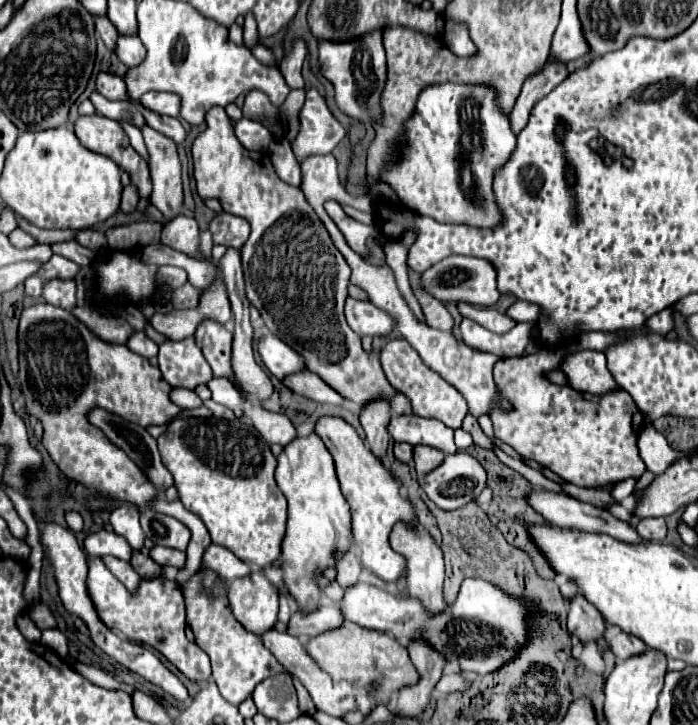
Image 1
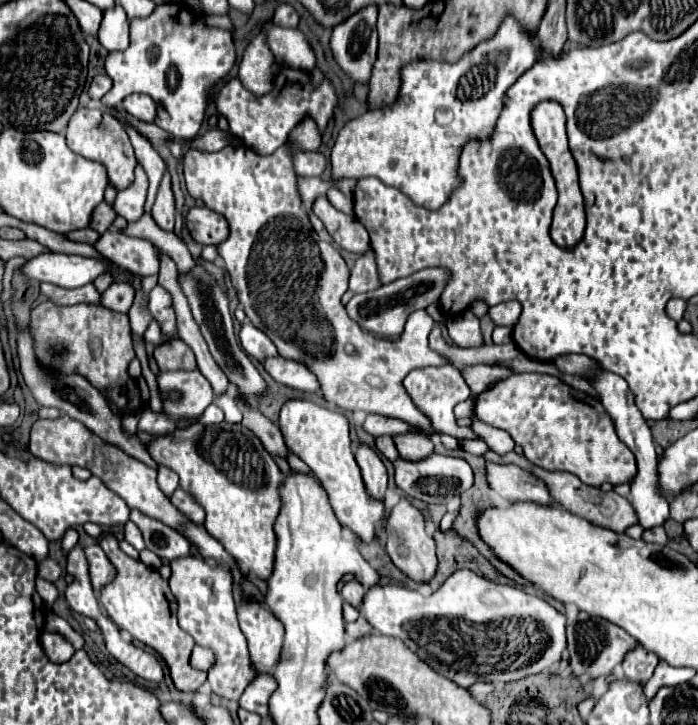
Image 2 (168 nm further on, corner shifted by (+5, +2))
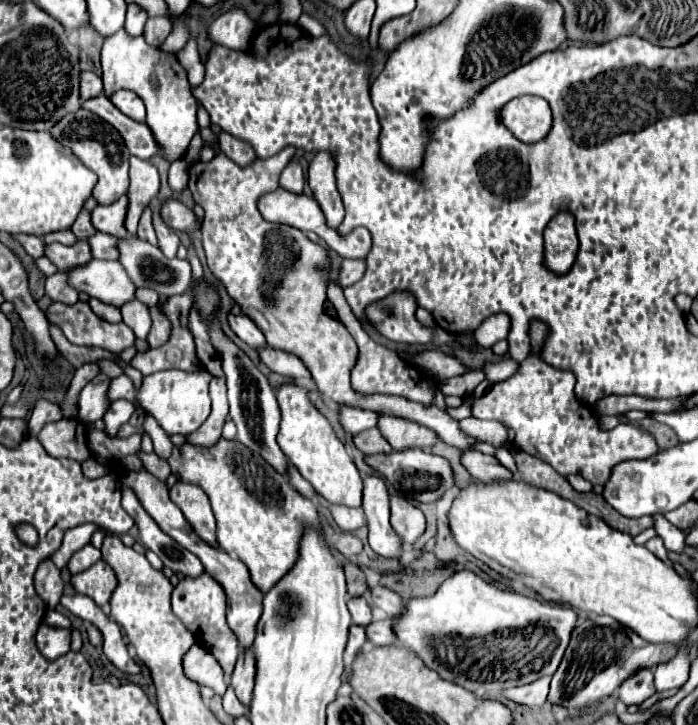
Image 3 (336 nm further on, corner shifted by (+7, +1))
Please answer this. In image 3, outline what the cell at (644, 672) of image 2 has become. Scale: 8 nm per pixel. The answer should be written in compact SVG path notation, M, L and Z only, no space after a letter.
M650 668L638 670L632 674L632 678L624 680L624 686L618 688L618 696L622 702L630 704L642 704L648 696L654 694L654 676Z

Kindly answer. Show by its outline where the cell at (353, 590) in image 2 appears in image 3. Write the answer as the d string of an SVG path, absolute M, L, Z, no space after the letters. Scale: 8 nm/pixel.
M356 596L348 600L348 610L352 614L352 620L360 626L368 626L372 622L372 614L370 614L370 606L366 602L364 596Z

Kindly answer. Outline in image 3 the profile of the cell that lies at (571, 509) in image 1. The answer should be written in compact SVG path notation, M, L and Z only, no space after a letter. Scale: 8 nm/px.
M464 450L462 454L462 464L466 470L478 480L478 482L504 482L504 480L514 480L512 472L508 472L494 456L480 454L476 450Z

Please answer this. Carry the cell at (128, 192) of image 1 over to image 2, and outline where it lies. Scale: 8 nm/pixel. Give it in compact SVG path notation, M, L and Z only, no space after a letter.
M100 203L98 209L94 209L94 213L92 213L90 229L98 231L98 233L104 233L106 229L110 229L114 217L116 217L116 213L114 213L112 205L108 205L108 203Z

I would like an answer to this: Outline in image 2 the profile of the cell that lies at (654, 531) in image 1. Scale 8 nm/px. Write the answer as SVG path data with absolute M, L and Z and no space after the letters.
M664 527L646 529L646 531L644 531L644 535L642 535L642 539L644 539L644 541L648 541L648 543L658 543L658 545L666 545L666 541L668 541Z

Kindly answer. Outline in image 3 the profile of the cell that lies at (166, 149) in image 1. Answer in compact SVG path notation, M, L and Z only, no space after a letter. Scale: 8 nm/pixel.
M158 204L158 206L154 206L154 208L152 208L154 230L156 230L156 236L158 236L160 250L162 250L168 258L174 258L174 256L176 256L176 250L178 250L180 240L178 240L176 232L174 232L170 226L166 226L166 222L160 218L160 206L162 206L162 204Z

